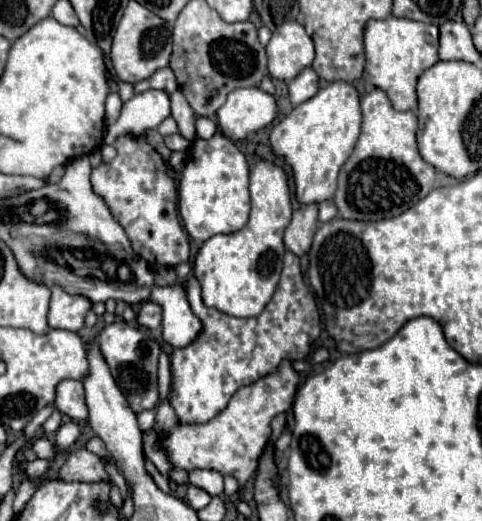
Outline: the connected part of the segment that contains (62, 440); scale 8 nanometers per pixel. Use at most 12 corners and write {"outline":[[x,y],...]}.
{"outline":[[70,421],[56,432],[57,449],[73,446],[80,435],[80,426]]}

